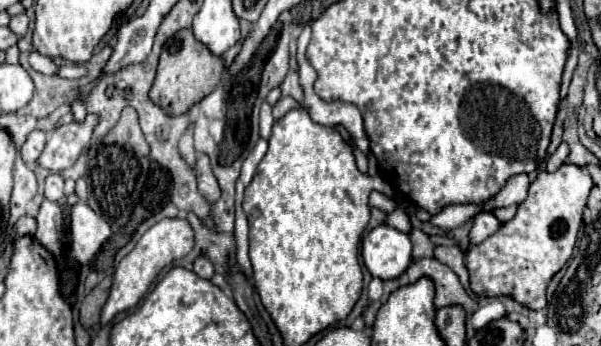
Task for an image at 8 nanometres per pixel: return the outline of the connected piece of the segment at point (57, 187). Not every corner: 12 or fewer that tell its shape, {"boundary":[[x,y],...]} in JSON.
{"boundary":[[51,173],[45,179],[45,197],[61,201],[63,177]]}

